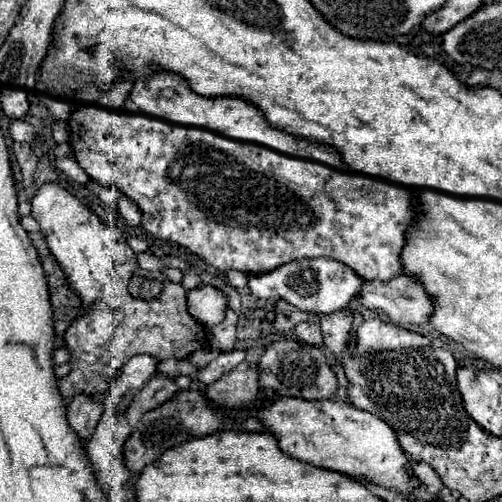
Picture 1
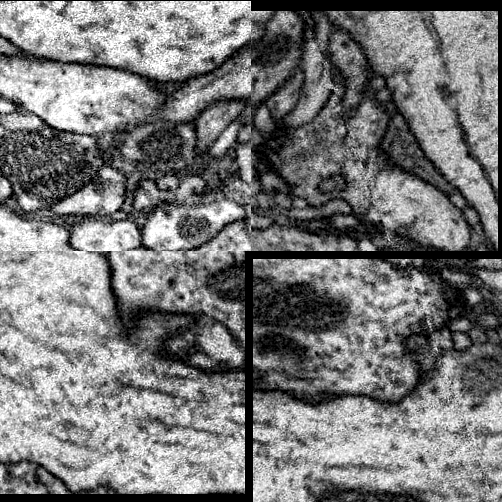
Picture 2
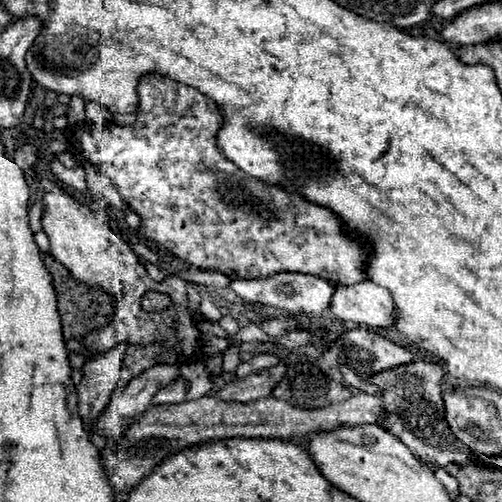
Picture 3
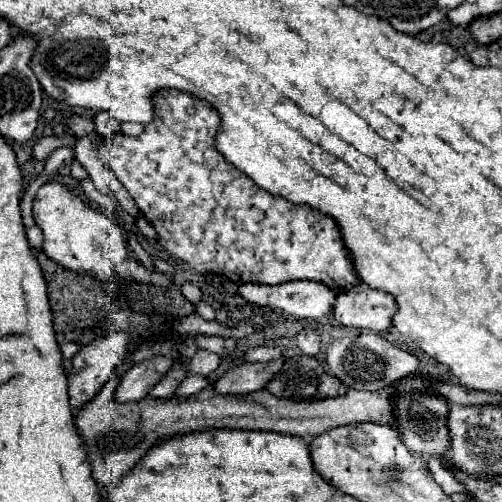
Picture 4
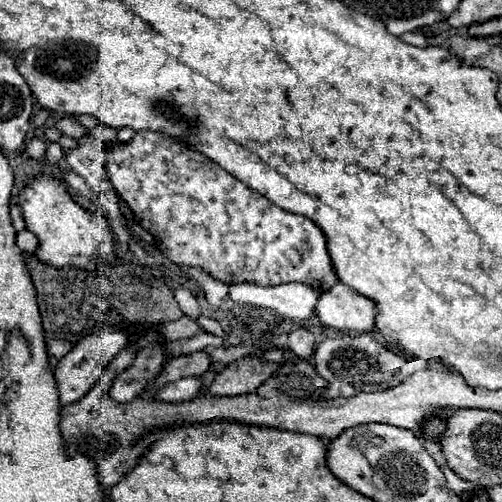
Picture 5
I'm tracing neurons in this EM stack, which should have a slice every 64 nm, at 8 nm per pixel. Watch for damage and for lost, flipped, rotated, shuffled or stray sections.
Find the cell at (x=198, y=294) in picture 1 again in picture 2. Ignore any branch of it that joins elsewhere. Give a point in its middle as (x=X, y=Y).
(x=269, y=181)

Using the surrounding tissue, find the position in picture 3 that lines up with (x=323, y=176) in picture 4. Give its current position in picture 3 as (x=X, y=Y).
(x=314, y=170)

